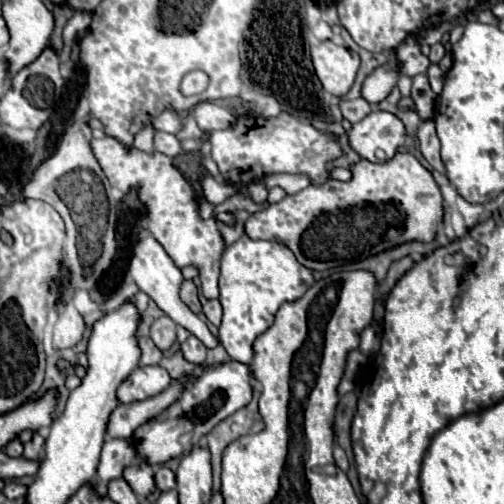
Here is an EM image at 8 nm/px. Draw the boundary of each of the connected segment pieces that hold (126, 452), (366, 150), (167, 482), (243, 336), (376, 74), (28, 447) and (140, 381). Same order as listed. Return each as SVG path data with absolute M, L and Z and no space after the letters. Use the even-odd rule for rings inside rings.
M108 438L102 448L96 480L90 482L94 494L104 498L108 492L108 482L120 478L122 470L134 464L138 464L138 456L134 456L134 446L130 444L130 438Z
M374 108L366 118L356 122L348 132L350 146L372 163L390 160L400 146L406 144L408 132L402 120L386 110ZM383 151L385 159L381 158Z
M158 466L154 478L156 478L158 490L162 490L162 492L172 490L172 488L176 486L176 474L174 474L170 468L166 468L166 466Z
M246 234L224 250L220 264L220 302L224 316L218 326L218 338L232 360L248 364L254 356L252 342L272 326L278 306L298 300L312 286L314 278L308 268L302 268L294 260L294 254L284 244L252 240Z
M390 58L386 64L378 66L366 76L362 84L362 98L372 106L380 104L382 100L388 98L388 94L396 86L398 76L400 76L400 64L396 58Z
M36 432L34 438L28 444L24 444L24 454L22 456L26 460L38 460L42 456L42 444L44 444L44 438Z
M142 366L134 370L134 376L118 388L118 400L120 402L136 402L146 400L162 392L166 384L170 384L170 374L162 366Z

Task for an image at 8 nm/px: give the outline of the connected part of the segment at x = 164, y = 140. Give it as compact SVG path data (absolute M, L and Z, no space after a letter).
M156 132L154 134L154 148L170 158L178 156L182 152L182 146L178 142L178 138L174 134L166 134L166 132Z

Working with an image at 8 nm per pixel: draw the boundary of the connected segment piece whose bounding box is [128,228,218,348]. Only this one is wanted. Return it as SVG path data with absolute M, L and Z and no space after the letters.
M140 228L138 234L136 234L136 242L132 246L132 256L130 256L130 274L136 282L136 286L146 292L156 304L160 310L164 310L166 316L170 316L176 324L184 326L186 330L190 330L196 338L200 338L204 342L206 348L214 348L216 346L216 338L210 334L210 330L206 328L206 324L180 300L178 292L180 292L180 286L182 286L182 274L180 270L174 266L172 258L166 254L166 250L162 248L162 244L146 230L146 228Z

